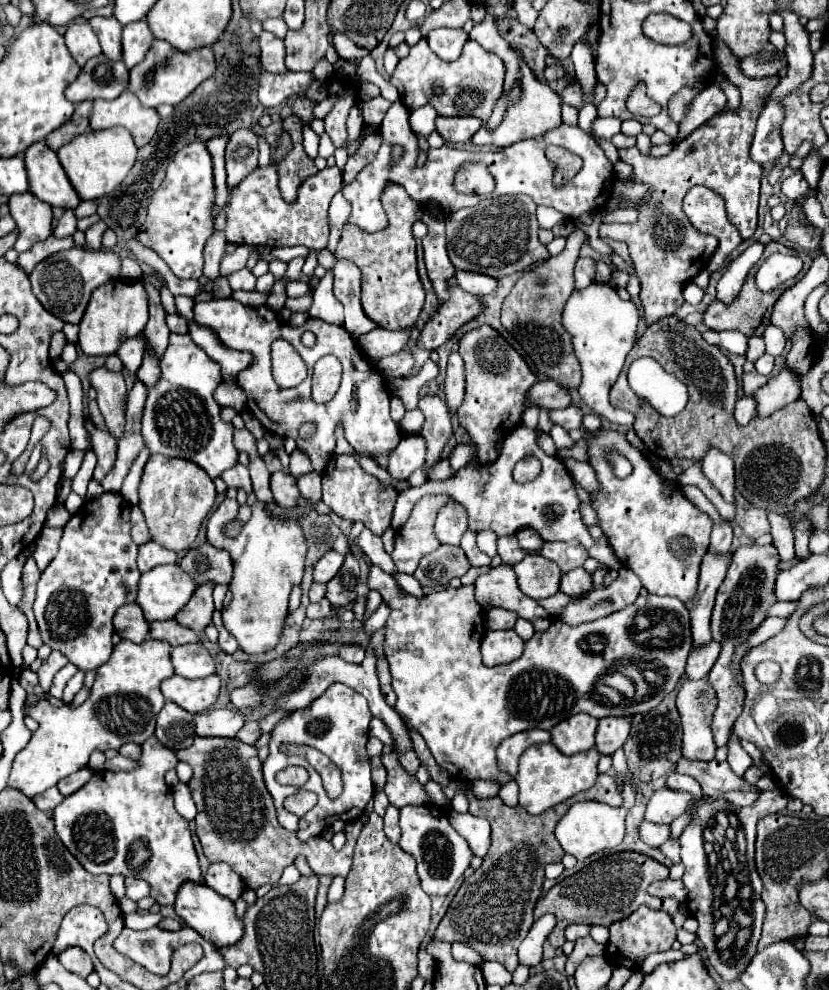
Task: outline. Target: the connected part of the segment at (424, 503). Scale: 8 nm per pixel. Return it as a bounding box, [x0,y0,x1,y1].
[391,496,449,574]

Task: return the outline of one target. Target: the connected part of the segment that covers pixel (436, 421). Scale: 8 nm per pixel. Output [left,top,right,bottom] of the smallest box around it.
[407,396,453,486]

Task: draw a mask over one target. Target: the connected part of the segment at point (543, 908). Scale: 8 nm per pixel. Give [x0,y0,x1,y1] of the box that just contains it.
[535,852,679,948]

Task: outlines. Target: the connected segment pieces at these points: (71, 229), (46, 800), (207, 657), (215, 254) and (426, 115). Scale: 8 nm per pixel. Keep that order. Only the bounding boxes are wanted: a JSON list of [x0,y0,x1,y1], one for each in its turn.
[[53,212,77,238],[33,786,65,812],[171,644,215,678],[203,232,225,292],[409,106,435,138]]

